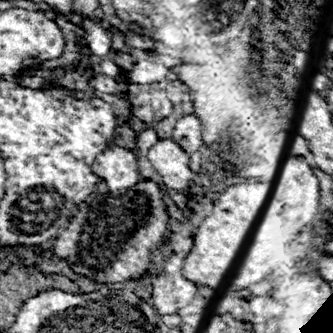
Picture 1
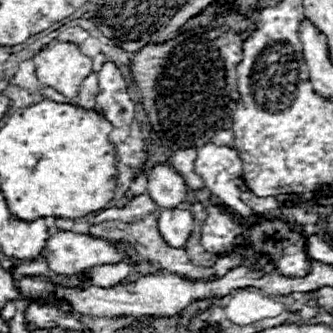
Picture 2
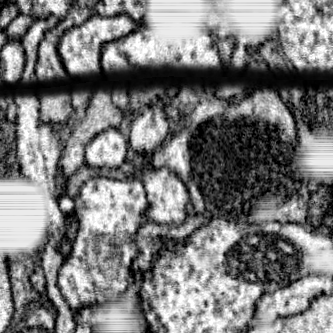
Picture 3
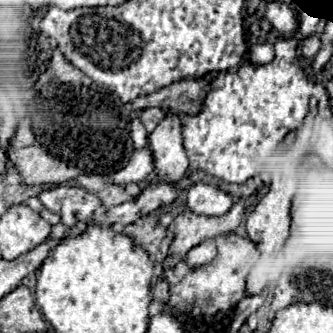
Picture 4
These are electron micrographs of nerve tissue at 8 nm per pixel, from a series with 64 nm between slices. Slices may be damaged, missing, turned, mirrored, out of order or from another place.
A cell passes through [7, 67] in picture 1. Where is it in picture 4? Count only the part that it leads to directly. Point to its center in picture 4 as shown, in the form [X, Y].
[283, 18]

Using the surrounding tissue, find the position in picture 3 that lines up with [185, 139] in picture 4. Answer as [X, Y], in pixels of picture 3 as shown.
[151, 202]

